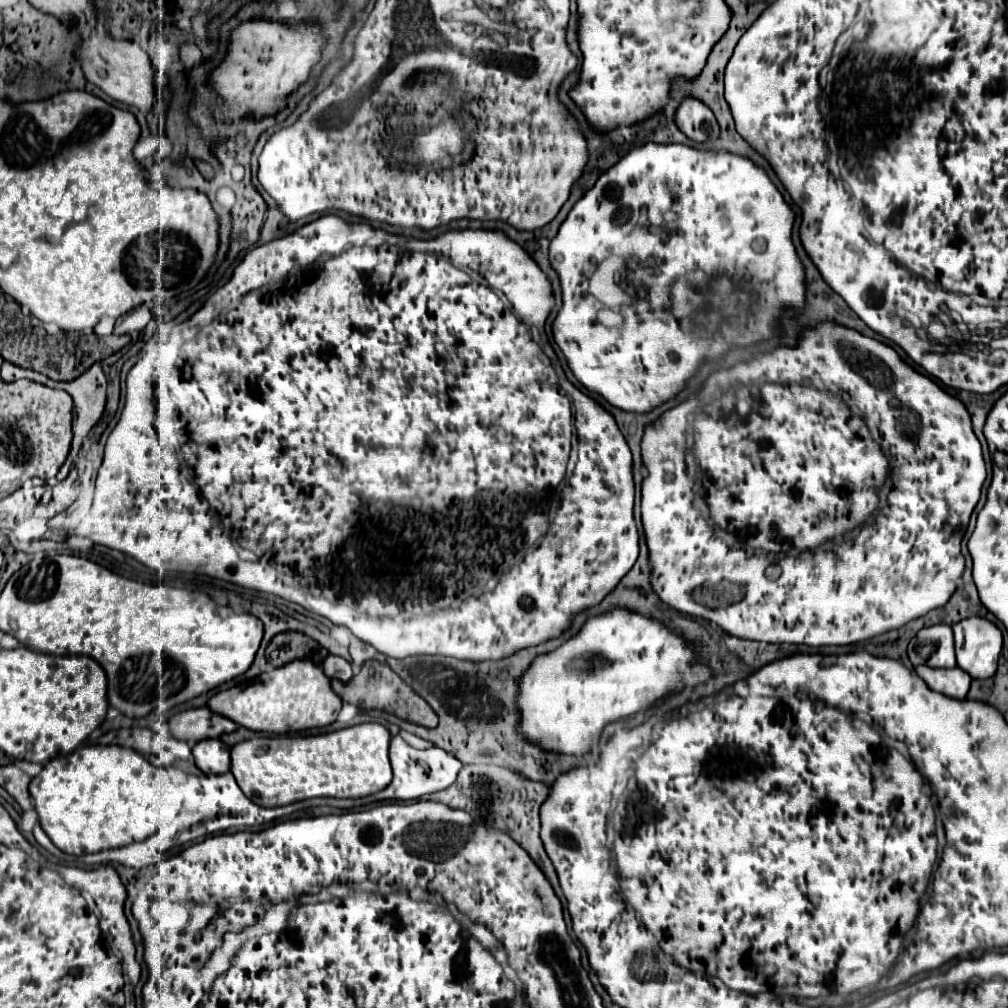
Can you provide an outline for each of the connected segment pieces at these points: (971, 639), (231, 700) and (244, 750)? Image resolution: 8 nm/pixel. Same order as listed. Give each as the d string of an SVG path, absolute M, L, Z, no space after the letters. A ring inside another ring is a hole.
M979 616L953 624L957 666L971 678L991 678L1001 654L1001 630Z
M289 662L281 668L263 674L257 682L247 688L229 688L217 692L207 702L209 710L221 714L235 724L271 734L287 734L307 728L321 728L335 722L341 710L341 698L331 690L329 678L313 662Z
M377 722L357 724L321 736L251 738L231 748L231 772L245 796L265 808L315 796L363 798L383 790L391 782L389 740L389 730Z

